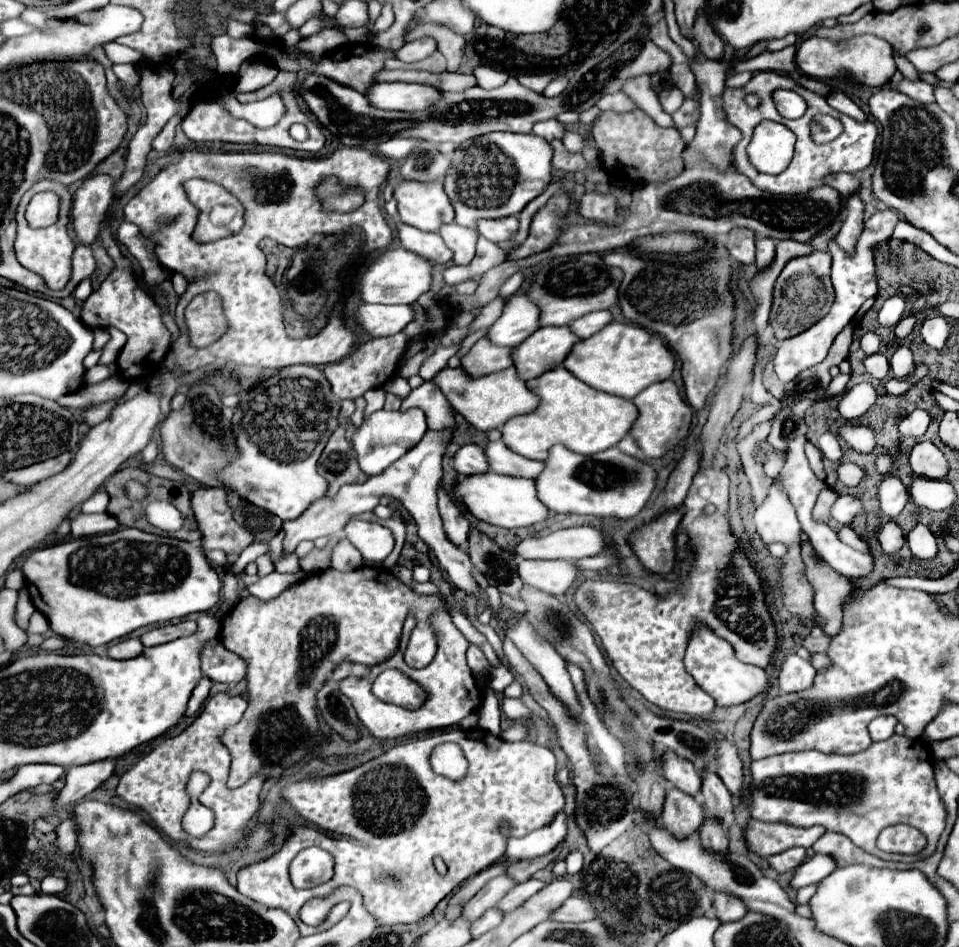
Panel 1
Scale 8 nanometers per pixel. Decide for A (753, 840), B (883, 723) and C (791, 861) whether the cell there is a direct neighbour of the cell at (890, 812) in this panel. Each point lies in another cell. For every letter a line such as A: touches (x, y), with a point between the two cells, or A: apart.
A: touches (790, 823)
B: touches (885, 739)
C: apart

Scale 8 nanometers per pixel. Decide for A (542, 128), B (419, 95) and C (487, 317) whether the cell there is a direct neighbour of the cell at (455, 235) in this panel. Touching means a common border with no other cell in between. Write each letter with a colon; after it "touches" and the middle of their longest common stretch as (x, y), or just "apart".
A: apart
B: apart
C: apart

